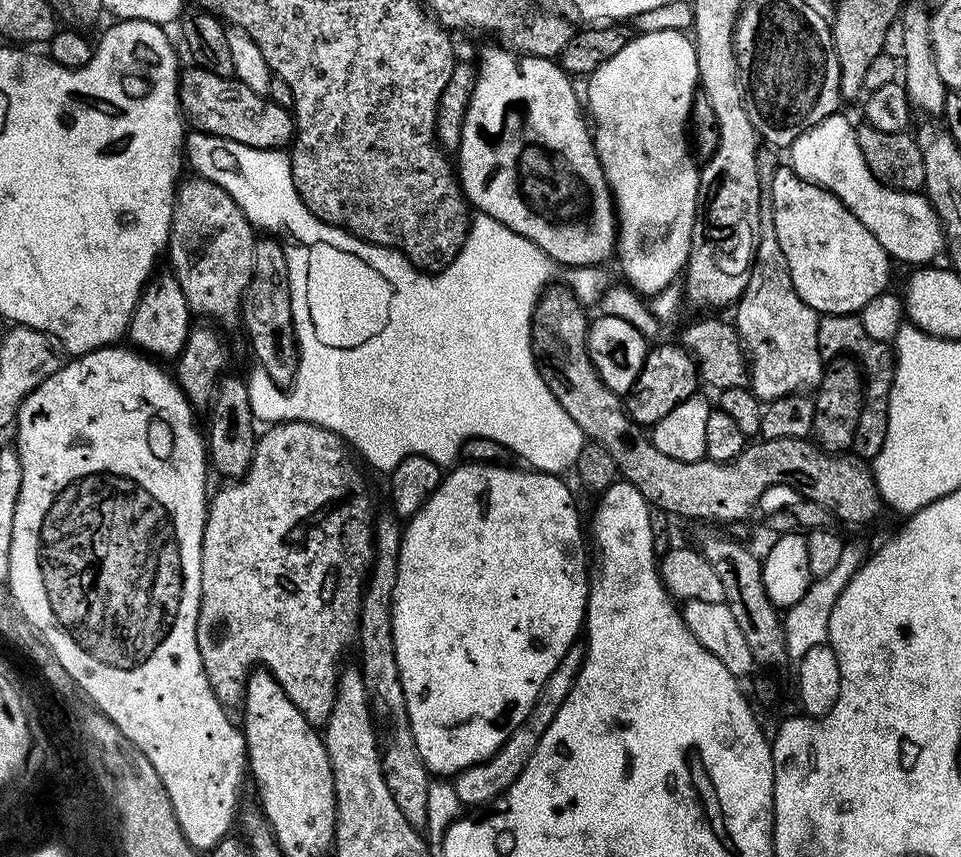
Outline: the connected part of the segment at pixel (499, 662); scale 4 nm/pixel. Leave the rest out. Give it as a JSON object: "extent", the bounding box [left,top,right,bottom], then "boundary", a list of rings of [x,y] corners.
{"extent":[392,463,590,777],"boundary":[[[457,463],[451,469],[452,472],[441,479],[440,485],[434,490],[434,494],[430,494],[430,498],[425,504],[418,509],[412,517],[403,525],[402,539],[400,541],[400,553],[398,554],[398,578],[394,582],[394,598],[392,599],[392,629],[394,630],[394,646],[396,647],[396,657],[398,658],[398,674],[402,682],[402,690],[406,694],[406,710],[408,711],[408,725],[414,734],[414,742],[418,746],[418,754],[422,754],[422,762],[428,767],[429,773],[435,774],[437,777],[448,776],[455,777],[457,772],[464,768],[468,768],[472,764],[483,764],[496,751],[508,741],[508,735],[512,733],[518,726],[522,726],[522,722],[530,714],[530,710],[534,706],[534,702],[540,699],[540,691],[546,682],[546,678],[550,678],[550,674],[554,674],[554,670],[558,666],[558,662],[562,662],[564,655],[570,650],[572,644],[577,643],[578,637],[581,635],[582,629],[586,624],[586,613],[588,611],[588,589],[590,587],[590,568],[588,572],[588,560],[584,557],[584,536],[580,533],[580,516],[576,513],[576,504],[572,501],[572,492],[563,484],[561,477],[556,474],[546,472],[538,472],[535,470],[525,470],[520,468],[503,468],[500,464],[463,464]]]}

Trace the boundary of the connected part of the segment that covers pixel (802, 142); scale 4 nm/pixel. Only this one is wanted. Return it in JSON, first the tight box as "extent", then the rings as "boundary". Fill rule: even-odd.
{"extent":[790,114,945,266],"boundary":[[[843,114],[827,116],[822,118],[810,130],[798,134],[798,138],[790,145],[792,161],[790,167],[793,172],[797,172],[804,180],[809,180],[812,184],[817,184],[819,188],[825,188],[828,192],[836,195],[849,210],[878,238],[878,242],[893,261],[901,260],[910,266],[924,266],[935,261],[935,256],[945,251],[944,246],[944,226],[940,223],[938,214],[933,210],[932,204],[927,196],[920,192],[901,192],[898,188],[888,188],[872,173],[870,166],[866,166],[866,158],[862,158],[862,150],[858,150],[858,138],[856,128]]]}

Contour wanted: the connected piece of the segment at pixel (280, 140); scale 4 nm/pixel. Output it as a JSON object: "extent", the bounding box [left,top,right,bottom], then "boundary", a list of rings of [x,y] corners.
{"extent":[180,66,294,150],"boundary":[[[203,66],[185,67],[180,74],[180,111],[195,131],[242,142],[242,146],[254,146],[258,150],[287,149],[294,139],[293,113],[268,98],[250,90],[240,80],[219,76]]]}

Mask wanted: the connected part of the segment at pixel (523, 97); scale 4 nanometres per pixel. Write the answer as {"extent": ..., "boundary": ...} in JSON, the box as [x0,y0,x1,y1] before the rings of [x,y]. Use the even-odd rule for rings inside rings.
{"extent":[458,46,618,270],"boundary":[[[505,46],[497,47],[498,48],[484,48],[480,52],[480,64],[478,63],[478,71],[476,73],[476,85],[472,88],[472,97],[470,98],[468,109],[466,110],[466,114],[464,115],[464,122],[460,126],[460,146],[458,149],[458,157],[460,156],[460,164],[458,160],[458,179],[460,182],[460,189],[464,191],[464,196],[466,199],[468,199],[469,205],[471,205],[471,207],[475,209],[477,213],[489,216],[490,218],[494,218],[498,222],[502,222],[502,226],[506,226],[510,230],[514,230],[514,234],[522,234],[522,238],[526,238],[530,242],[534,242],[534,246],[538,246],[540,249],[542,249],[543,252],[547,254],[548,257],[552,259],[552,261],[554,261],[557,265],[565,264],[565,269],[568,270],[579,270],[581,268],[591,268],[593,266],[603,265],[603,260],[608,260],[611,258],[611,256],[613,259],[614,253],[617,251],[618,248],[618,221],[616,219],[616,205],[612,199],[612,187],[608,185],[608,179],[606,178],[606,174],[602,170],[600,159],[598,158],[598,154],[596,153],[593,133],[590,131],[589,125],[586,123],[586,120],[586,125],[584,125],[584,120],[582,117],[580,117],[580,112],[582,112],[582,105],[578,102],[578,98],[576,97],[576,89],[574,87],[573,77],[569,76],[568,73],[560,67],[559,63],[557,63],[555,59],[529,55],[519,56],[515,51],[510,48],[507,48]]]}

